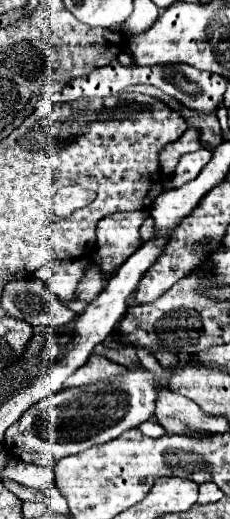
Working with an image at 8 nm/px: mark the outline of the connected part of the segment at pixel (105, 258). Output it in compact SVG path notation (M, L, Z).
M141 210L141 212L115 212L111 216L105 216L97 224L97 242L95 242L93 258L103 266L103 270L107 270L107 276L111 276L141 246L139 226L143 224L143 220L147 217L149 217L147 210Z

